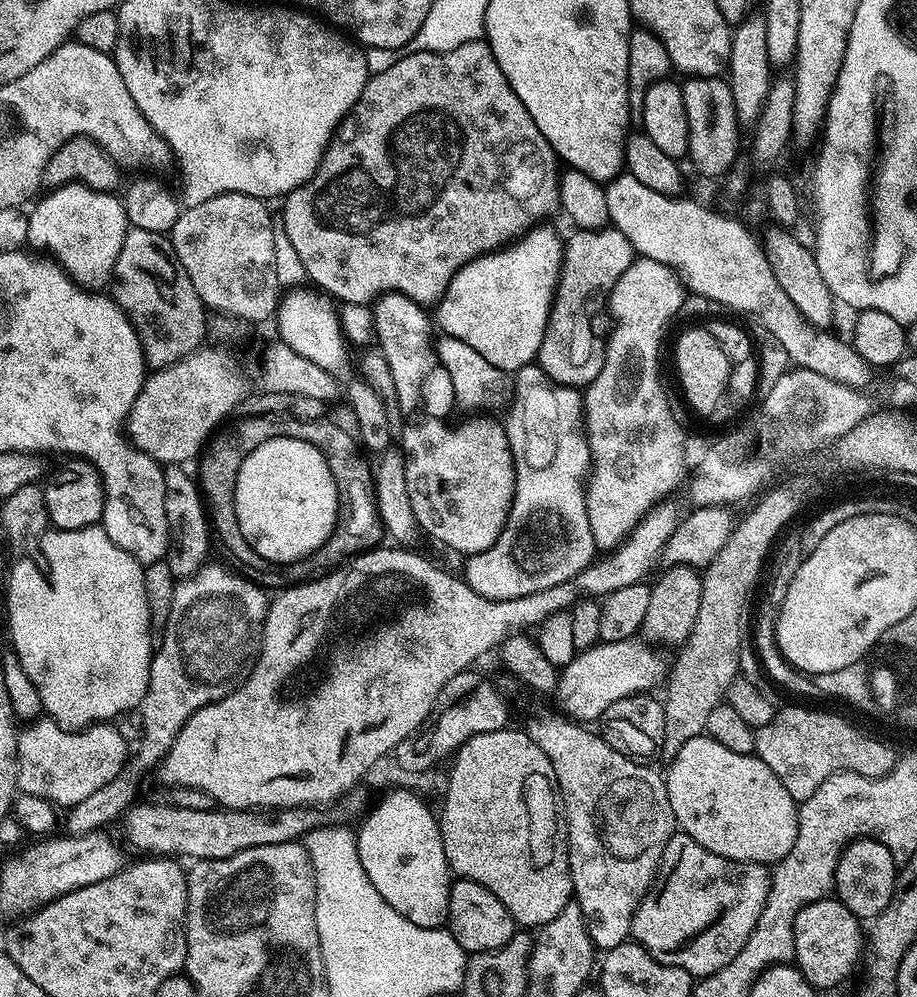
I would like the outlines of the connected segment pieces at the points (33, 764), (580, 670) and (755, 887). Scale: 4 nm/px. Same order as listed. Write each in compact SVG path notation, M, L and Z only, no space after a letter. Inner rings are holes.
M41 718L29 723L28 728L18 735L18 788L20 792L45 797L58 806L71 806L90 798L94 790L102 790L124 769L130 755L130 744L124 741L122 733L112 722L101 722L79 730L65 730L55 724L51 718Z
M635 639L609 644L601 642L592 648L577 651L574 659L564 665L559 673L559 680L554 691L554 697L560 703L561 710L565 712L561 713L576 722L596 722L603 716L605 710L614 706L614 702L627 696L647 693L651 689L648 687L656 680L656 660L652 657L650 652L652 650L645 643L636 643Z
M685 832L672 833L670 842L660 859L660 870L644 901L638 906L632 920L632 936L655 960L673 964L689 972L693 978L713 976L722 966L734 962L738 950L746 946L758 918L766 906L766 898L772 885L771 871L763 864L722 858L694 842Z

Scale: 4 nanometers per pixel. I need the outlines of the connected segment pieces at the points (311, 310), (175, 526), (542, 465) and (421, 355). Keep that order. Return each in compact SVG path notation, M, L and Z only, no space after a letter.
M300 286L289 291L292 293L289 296L287 293L278 305L279 339L283 343L289 344L298 354L302 354L302 358L310 358L310 362L314 362L314 366L322 366L322 370L326 370L338 378L343 377L343 372L348 368L350 348L344 339L344 332L340 328L337 305L325 293L313 290L311 287L308 287L309 289L304 287Z
M177 464L165 465L161 471L161 500L165 503L166 520L168 522L168 555L166 557L170 570L178 578L192 576L199 568L203 568L208 556L208 536L210 540L210 525L203 497L195 479L190 478L186 468Z
M535 363L517 368L514 373L514 387L507 405L508 417L502 423L512 451L512 461L516 467L516 493L494 546L484 552L474 552L464 564L463 579L479 596L487 600L513 600L550 586L558 586L567 580L574 580L588 565L593 563L596 547L589 534L588 515L584 506L582 478L580 480L580 459L585 459L586 448L578 431L579 405L572 404L569 389L560 386L552 396L552 409L544 405L548 392L544 389L546 377Z
M399 292L385 294L375 301L372 313L376 327L375 343L380 355L386 358L386 366L390 366L390 378L396 391L395 407L400 412L412 407L412 400L416 400L416 384L420 384L420 376L428 372L428 364L432 364L432 356L428 356L428 345L434 342L431 335L433 321L423 307L415 304Z

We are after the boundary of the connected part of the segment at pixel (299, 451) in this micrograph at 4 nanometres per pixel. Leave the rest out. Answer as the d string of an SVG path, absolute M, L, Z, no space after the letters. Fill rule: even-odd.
M274 438L270 442L262 442L262 446L258 446L258 450L254 450L254 454L250 454L250 458L246 458L246 462L242 462L242 470L238 470L238 474L236 475L235 494L238 524L241 526L246 542L260 555L261 561L268 563L269 560L272 564L283 564L283 566L292 565L296 560L301 560L322 547L336 529L336 520L338 517L336 483L330 474L330 466L326 466L326 458L314 446L310 446L310 442L302 442L298 438Z

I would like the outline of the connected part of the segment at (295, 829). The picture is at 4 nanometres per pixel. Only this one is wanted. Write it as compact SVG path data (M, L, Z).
M169 802L163 804L137 803L128 809L128 834L133 844L144 850L150 850L152 854L169 854L171 857L193 856L193 861L221 860L242 851L244 848L254 846L270 846L271 844L291 844L299 841L308 829L313 827L314 820L307 807L281 808L276 811L257 810L255 808L226 808L217 807L215 810L202 811L196 809L176 808Z

